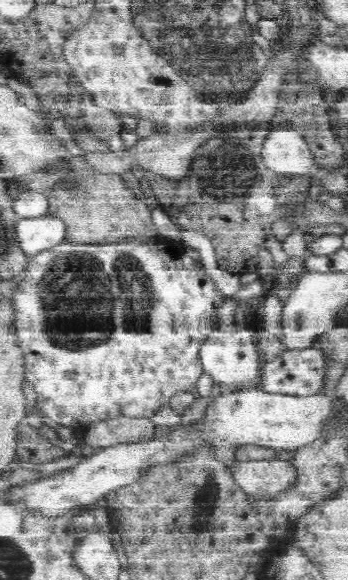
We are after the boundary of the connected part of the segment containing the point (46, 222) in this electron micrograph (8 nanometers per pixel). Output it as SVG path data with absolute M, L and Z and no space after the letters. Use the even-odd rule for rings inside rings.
M54 214L20 219L17 225L18 244L26 254L34 255L66 241L66 220Z

